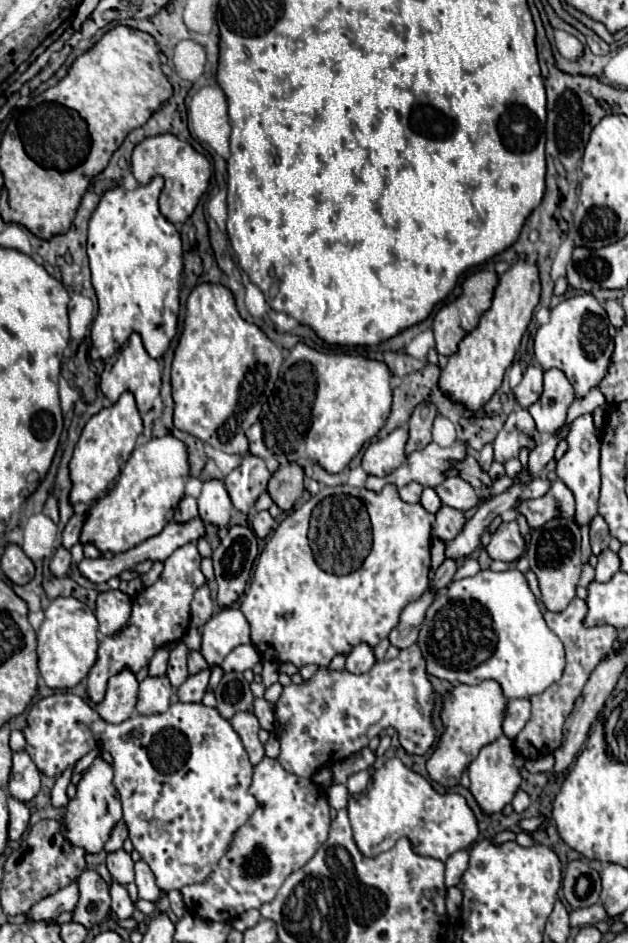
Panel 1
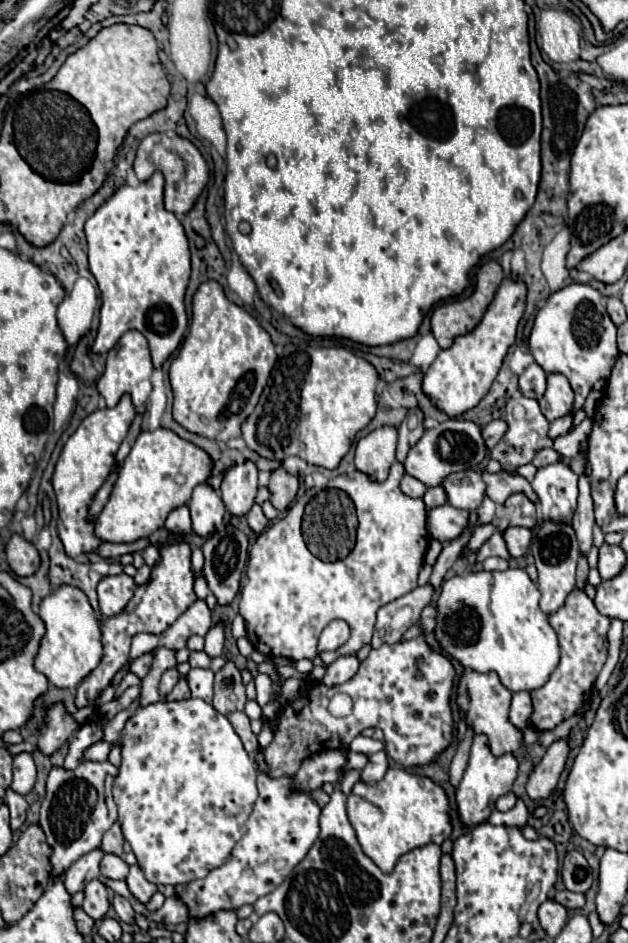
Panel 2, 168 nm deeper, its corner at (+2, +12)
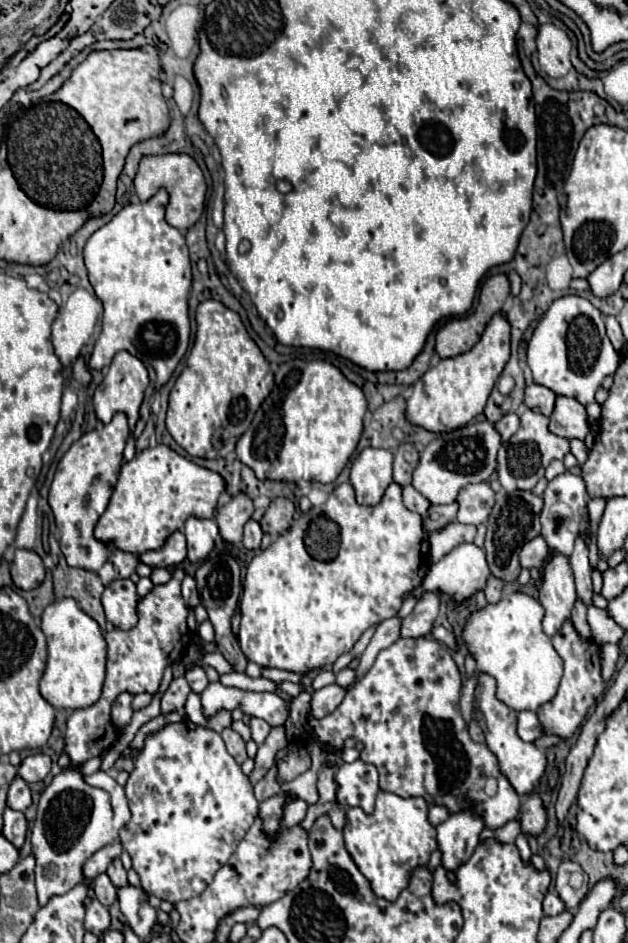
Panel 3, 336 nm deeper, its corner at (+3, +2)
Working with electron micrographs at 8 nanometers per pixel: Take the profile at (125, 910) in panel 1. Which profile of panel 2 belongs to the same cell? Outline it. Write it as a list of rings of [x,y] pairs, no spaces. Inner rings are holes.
[[[115,895],[115,897],[113,897],[113,907],[115,907],[115,911],[117,911],[117,915],[119,915],[121,921],[125,921],[125,923],[133,923],[133,915],[135,915],[135,911],[133,911],[131,903],[129,903],[125,897]]]

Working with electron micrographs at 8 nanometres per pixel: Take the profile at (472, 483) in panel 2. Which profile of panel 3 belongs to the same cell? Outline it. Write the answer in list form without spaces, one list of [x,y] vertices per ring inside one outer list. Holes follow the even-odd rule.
[[[476,483],[468,485],[458,495],[458,521],[460,523],[472,523],[480,525],[488,519],[490,509],[494,505],[494,491],[488,483]]]

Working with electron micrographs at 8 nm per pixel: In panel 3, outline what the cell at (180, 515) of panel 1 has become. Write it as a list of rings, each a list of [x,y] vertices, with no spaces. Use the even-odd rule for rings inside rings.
[[[176,531],[166,539],[166,545],[162,549],[146,551],[138,559],[150,567],[178,567],[186,559],[186,537],[180,531]]]

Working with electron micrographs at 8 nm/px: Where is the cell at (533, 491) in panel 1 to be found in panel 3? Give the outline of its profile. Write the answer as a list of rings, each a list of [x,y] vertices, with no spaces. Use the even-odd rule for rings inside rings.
[[[566,471],[548,483],[548,487],[544,491],[544,509],[540,513],[540,523],[542,523],[542,537],[546,539],[546,543],[552,551],[558,551],[558,553],[570,557],[570,553],[574,549],[574,541],[580,535],[584,535],[584,531],[588,527],[586,503],[588,503],[586,485],[578,473]]]

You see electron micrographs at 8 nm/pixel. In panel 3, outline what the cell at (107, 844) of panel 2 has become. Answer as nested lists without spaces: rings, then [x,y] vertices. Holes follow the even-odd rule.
[[[112,861],[112,865],[108,867],[106,875],[110,877],[110,881],[116,887],[128,887],[128,879],[126,879],[126,869],[122,867],[122,861]]]

